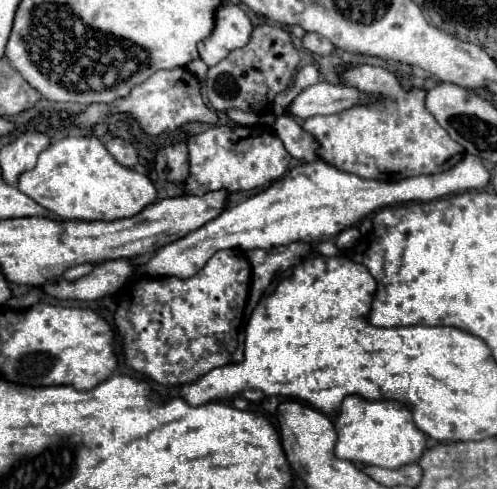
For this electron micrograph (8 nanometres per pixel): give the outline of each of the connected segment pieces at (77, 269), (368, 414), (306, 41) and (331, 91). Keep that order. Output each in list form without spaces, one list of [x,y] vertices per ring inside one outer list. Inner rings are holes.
[[[80,264],[77,266],[73,266],[72,268],[69,268],[67,272],[63,274],[64,278],[67,278],[67,280],[77,280],[77,278],[81,278],[83,276],[86,276],[93,270],[92,264]]]
[[[357,394],[347,396],[335,416],[337,444],[335,456],[349,462],[373,464],[381,468],[399,468],[417,462],[425,450],[425,434],[415,428],[411,410],[397,400],[371,402]]]
[[[305,32],[301,42],[309,52],[315,52],[315,54],[329,54],[333,50],[333,44],[315,32]]]
[[[317,82],[303,90],[287,108],[285,114],[293,114],[295,118],[311,118],[317,114],[337,114],[345,108],[351,108],[355,104],[365,102],[365,96],[343,84],[325,84]]]

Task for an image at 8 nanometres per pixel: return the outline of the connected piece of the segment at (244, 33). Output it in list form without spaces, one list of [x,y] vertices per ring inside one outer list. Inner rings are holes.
[[[225,2],[221,10],[217,10],[217,24],[213,34],[199,46],[199,56],[207,66],[215,66],[233,50],[243,48],[251,40],[251,34],[253,24],[247,14],[239,6]]]

